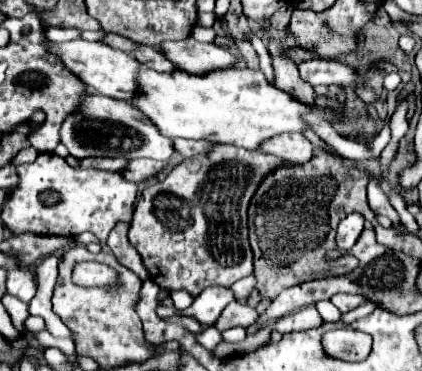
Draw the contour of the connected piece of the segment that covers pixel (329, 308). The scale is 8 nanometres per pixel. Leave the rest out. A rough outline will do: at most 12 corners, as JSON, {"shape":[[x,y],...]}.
{"shape":[[319,301],[317,311],[323,321],[337,323],[341,313],[331,301]]}

